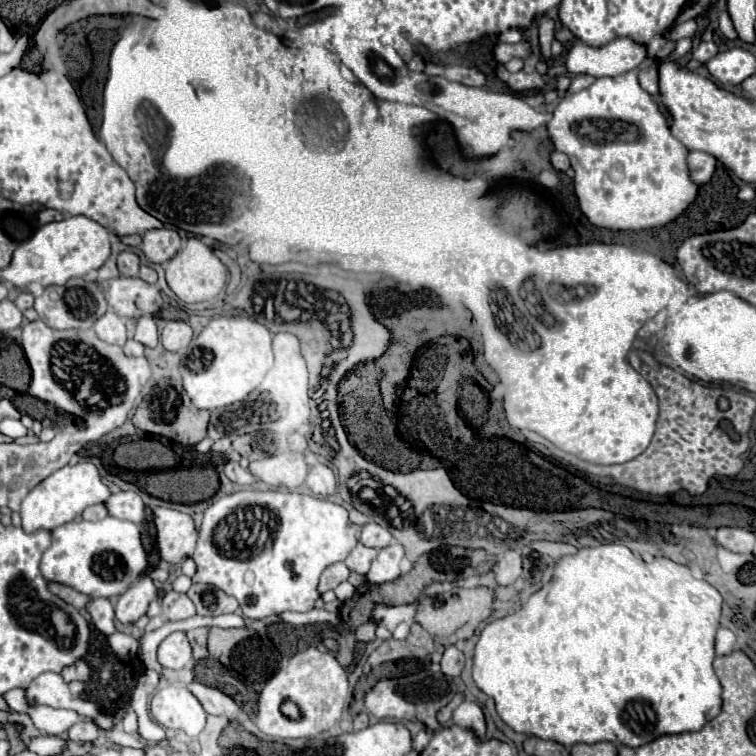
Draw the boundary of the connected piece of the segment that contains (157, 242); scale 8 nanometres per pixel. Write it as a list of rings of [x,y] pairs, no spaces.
[[[151,229],[143,235],[143,253],[151,263],[169,261],[181,247],[181,237],[173,229]]]

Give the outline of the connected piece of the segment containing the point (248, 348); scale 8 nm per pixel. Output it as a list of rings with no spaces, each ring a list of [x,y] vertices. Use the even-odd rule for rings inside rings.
[[[215,317],[195,337],[181,359],[181,377],[187,395],[197,409],[217,409],[243,401],[259,387],[273,367],[271,331],[251,317]]]

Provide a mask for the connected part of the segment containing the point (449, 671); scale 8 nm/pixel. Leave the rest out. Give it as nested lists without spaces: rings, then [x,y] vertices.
[[[455,645],[447,647],[441,659],[441,671],[449,677],[457,677],[463,671],[463,665],[465,665],[465,655]]]

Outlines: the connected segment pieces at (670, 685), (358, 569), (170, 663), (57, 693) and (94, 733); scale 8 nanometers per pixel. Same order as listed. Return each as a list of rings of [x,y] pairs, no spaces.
[[[607,543],[599,547],[583,547],[575,555],[561,557],[555,563],[555,573],[551,579],[551,585],[547,585],[543,591],[537,591],[529,597],[529,601],[515,613],[495,619],[485,625],[481,631],[481,637],[475,645],[475,657],[473,657],[473,679],[475,685],[493,697],[495,709],[499,717],[513,729],[525,735],[535,735],[539,739],[557,741],[565,747],[571,747],[575,743],[599,743],[599,741],[611,741],[621,743],[627,747],[641,747],[661,735],[667,733],[685,733],[685,731],[699,731],[707,721],[719,715],[721,711],[721,685],[713,671],[713,639],[715,631],[719,627],[721,617],[721,595],[719,591],[709,585],[705,579],[693,577],[693,571],[687,565],[673,563],[667,557],[655,557],[653,563],[645,563],[639,555],[631,553],[625,545]]]
[[[357,543],[357,547],[355,547],[355,549],[349,553],[349,557],[345,559],[345,565],[347,565],[351,571],[355,571],[355,573],[367,575],[369,565],[371,565],[371,561],[375,559],[377,553],[379,553],[377,549],[365,547],[363,543]]]
[[[177,631],[177,633],[171,633],[167,639],[163,639],[157,651],[157,659],[167,669],[183,669],[191,665],[193,655],[185,633]]]
[[[43,673],[29,687],[27,697],[35,703],[51,705],[51,707],[71,707],[69,685],[63,681],[59,673]]]
[[[91,721],[75,723],[67,733],[69,733],[71,741],[79,741],[79,743],[89,743],[89,741],[95,741],[99,737],[99,729]]]

